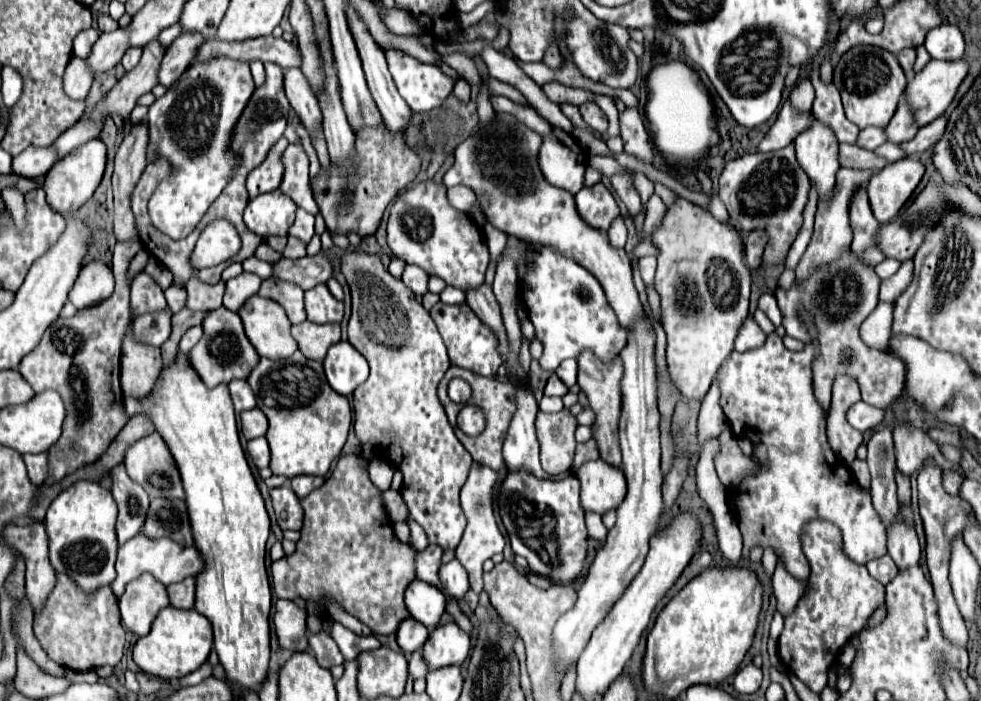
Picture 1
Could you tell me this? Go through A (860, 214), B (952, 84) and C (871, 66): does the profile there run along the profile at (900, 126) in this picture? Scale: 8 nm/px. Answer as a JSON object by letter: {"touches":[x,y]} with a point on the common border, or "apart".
{"A":"apart","B":{"touches":[911,111]},"C":{"touches":[893,114]}}

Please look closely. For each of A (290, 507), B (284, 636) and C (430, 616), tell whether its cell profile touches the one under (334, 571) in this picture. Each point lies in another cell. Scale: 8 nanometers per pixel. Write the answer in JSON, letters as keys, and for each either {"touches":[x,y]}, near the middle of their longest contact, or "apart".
{"A":{"touches":[303,514]},"B":{"touches":[285,599]},"C":{"touches":[404,596]}}

